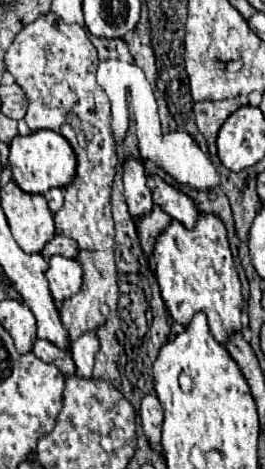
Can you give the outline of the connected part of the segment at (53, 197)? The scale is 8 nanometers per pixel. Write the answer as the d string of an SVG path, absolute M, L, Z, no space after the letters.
M52 188L52 190L48 190L44 196L46 196L48 206L50 206L52 212L58 212L58 210L62 208L62 204L64 204L64 196L62 196L62 190L60 190L60 188Z

